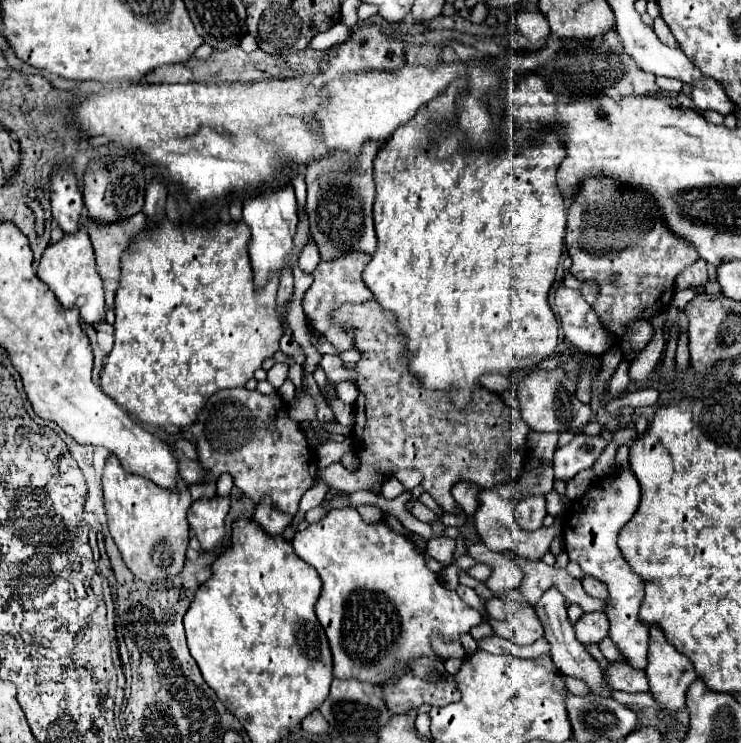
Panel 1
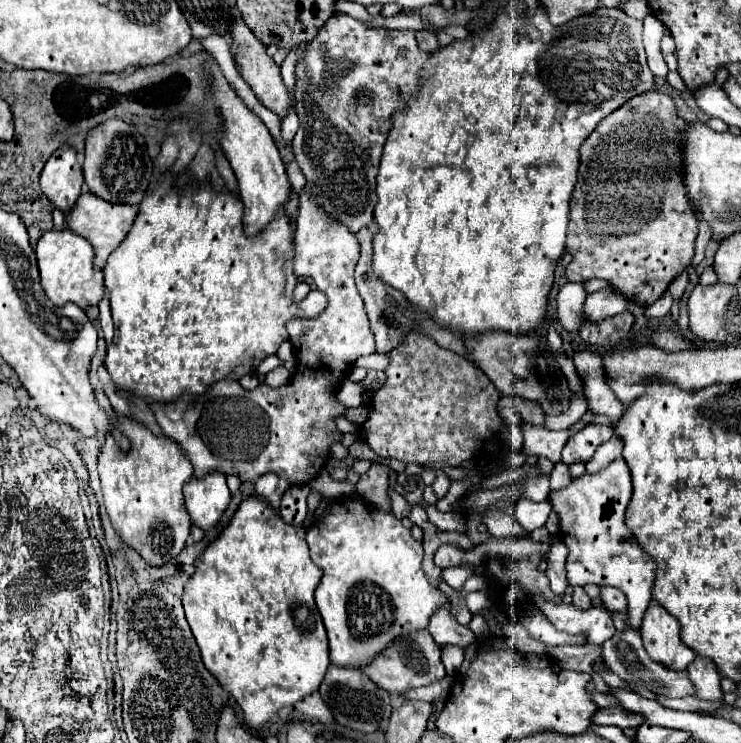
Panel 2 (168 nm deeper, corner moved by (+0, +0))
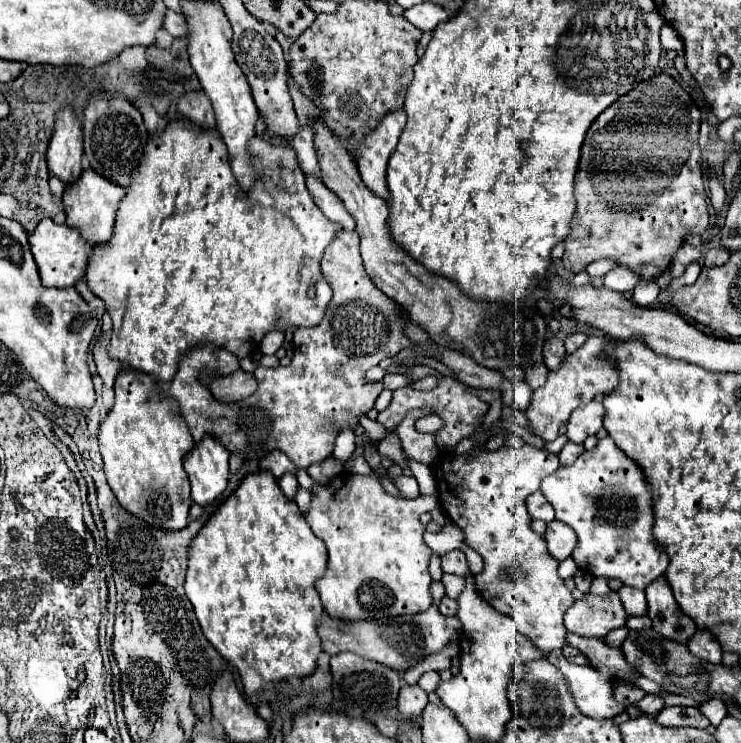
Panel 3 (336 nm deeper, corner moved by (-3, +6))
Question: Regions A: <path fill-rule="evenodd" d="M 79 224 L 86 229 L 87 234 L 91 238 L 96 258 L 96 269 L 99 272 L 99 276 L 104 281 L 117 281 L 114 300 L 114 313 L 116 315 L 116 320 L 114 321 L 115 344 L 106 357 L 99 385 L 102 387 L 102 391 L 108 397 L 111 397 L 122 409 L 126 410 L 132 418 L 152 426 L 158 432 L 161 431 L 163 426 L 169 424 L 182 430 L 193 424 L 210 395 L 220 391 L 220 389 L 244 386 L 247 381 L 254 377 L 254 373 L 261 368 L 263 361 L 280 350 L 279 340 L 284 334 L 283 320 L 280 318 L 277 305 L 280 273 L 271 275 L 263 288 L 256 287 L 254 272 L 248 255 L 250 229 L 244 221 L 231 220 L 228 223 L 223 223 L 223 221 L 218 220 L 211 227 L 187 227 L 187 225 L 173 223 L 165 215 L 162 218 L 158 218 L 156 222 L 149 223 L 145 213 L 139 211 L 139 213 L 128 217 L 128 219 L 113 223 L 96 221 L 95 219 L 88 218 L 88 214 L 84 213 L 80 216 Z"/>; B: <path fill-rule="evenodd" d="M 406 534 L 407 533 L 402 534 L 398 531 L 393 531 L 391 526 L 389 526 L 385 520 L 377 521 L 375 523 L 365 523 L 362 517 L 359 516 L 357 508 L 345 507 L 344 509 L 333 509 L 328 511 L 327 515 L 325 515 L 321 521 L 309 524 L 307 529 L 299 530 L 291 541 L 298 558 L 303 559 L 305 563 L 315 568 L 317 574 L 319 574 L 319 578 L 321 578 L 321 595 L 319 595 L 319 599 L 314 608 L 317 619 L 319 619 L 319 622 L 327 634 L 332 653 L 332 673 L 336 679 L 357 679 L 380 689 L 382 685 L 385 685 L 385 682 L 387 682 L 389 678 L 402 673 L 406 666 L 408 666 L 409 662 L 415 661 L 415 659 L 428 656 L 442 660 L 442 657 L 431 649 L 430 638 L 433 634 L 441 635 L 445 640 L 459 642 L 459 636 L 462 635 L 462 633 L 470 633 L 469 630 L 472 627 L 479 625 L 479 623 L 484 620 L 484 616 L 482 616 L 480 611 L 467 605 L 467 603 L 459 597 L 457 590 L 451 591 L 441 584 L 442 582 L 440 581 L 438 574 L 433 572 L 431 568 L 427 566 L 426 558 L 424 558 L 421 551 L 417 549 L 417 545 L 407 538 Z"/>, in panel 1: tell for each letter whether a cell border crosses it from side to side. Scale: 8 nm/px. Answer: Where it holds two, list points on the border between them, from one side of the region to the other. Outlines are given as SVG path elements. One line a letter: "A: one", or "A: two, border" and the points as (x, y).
A: two, border (149, 223), (128, 241), (120, 254), (118, 280)
B: one

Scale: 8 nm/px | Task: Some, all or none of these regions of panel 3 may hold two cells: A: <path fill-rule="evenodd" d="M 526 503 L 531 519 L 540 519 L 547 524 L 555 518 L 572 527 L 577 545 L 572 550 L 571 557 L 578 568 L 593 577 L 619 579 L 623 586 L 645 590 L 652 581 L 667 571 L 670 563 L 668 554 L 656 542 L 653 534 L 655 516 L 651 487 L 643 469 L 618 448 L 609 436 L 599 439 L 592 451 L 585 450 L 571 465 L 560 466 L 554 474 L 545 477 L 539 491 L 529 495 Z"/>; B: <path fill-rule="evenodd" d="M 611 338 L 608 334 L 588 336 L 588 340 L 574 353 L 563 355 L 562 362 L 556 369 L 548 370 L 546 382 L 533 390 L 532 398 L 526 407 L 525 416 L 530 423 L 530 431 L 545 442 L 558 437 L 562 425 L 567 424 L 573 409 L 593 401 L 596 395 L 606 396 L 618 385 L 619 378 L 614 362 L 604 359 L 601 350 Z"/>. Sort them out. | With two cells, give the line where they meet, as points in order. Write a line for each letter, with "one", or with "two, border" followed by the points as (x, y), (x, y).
A: two, border (539, 491), (554, 509), (555, 517)
B: one

